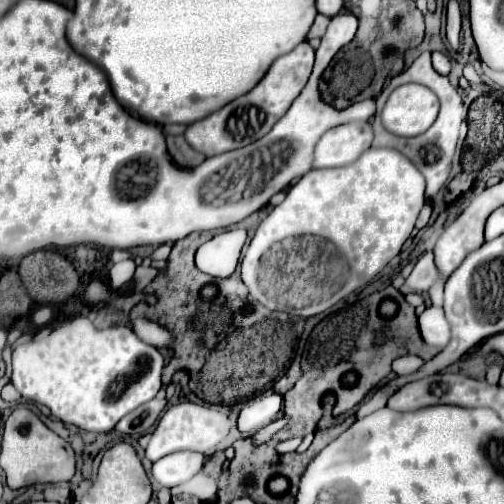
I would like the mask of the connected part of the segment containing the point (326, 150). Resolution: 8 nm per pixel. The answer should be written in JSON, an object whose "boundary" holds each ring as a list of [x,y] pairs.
{"boundary":[[[352,121],[334,127],[322,135],[314,149],[314,169],[344,167],[354,163],[372,143],[372,125]]]}

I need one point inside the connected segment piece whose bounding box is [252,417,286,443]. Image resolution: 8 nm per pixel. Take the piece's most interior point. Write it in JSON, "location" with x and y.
{"location":[269,430]}

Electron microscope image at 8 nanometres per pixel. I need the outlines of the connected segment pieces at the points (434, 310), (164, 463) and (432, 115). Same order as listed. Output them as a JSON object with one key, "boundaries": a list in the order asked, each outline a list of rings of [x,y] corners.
{"boundaries":[[[[428,307],[424,309],[424,313],[418,317],[420,321],[420,333],[422,339],[436,349],[444,349],[450,341],[450,325],[444,317],[444,309],[442,307]]],[[[182,451],[182,453],[172,453],[162,459],[158,459],[152,465],[152,477],[162,485],[162,487],[176,487],[180,483],[186,483],[192,479],[204,465],[204,455],[194,453],[194,451]]],[[[406,83],[396,87],[384,109],[382,125],[400,137],[422,135],[438,115],[438,97],[424,85]]]]}

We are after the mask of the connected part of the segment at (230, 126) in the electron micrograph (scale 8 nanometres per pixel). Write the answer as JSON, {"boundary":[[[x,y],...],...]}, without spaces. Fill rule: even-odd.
{"boundary":[[[304,41],[290,53],[278,57],[252,91],[234,99],[232,103],[224,105],[222,109],[214,111],[212,115],[188,125],[188,129],[184,133],[188,145],[192,149],[204,153],[206,157],[214,157],[214,155],[220,155],[220,153],[226,153],[232,149],[240,149],[240,147],[246,147],[246,145],[262,139],[274,127],[274,123],[290,109],[294,99],[306,87],[312,67],[314,67],[314,49],[310,47],[308,41]]]}

